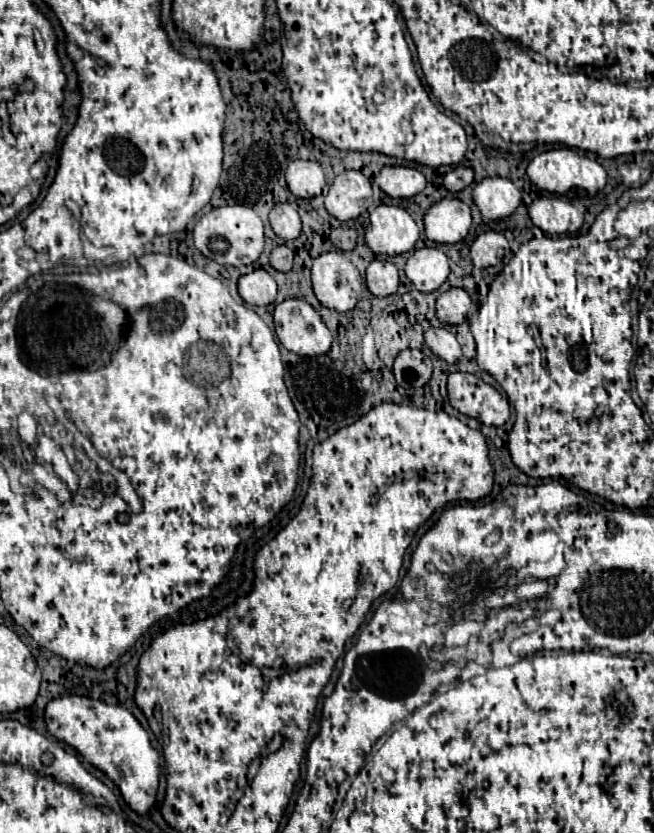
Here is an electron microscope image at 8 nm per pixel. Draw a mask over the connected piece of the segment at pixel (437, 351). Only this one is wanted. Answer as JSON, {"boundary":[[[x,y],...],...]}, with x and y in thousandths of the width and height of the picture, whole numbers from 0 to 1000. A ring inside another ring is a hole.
{"boundary":[[[657,393],[648,400],[648,409],[661,419],[661,424],[667,429],[679,431],[682,436],[697,436],[703,431],[703,426],[706,426],[697,405],[685,395],[679,395],[679,393],[670,393],[670,395]]]}

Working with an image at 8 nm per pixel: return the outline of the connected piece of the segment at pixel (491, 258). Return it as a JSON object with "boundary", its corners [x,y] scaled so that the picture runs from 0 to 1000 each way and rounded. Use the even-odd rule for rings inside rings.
{"boundary":[[[743,277],[725,287],[719,294],[719,306],[728,321],[749,321],[768,313],[771,299],[777,299],[774,285],[758,277]]]}

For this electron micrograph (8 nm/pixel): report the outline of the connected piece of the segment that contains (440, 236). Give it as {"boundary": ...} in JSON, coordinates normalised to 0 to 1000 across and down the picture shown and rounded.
{"boundary":[[[679,236],[648,258],[651,285],[664,292],[700,292],[716,282],[722,261],[719,248],[703,239]]]}

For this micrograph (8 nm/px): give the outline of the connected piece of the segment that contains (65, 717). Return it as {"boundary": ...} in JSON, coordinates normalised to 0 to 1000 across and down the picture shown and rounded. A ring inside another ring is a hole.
{"boundary":[[[101,834],[86,837],[70,846],[67,863],[76,882],[113,897],[135,916],[159,926],[180,942],[199,971],[223,976],[235,966],[245,935],[245,906],[232,899],[226,880],[196,851],[138,837]]]}

